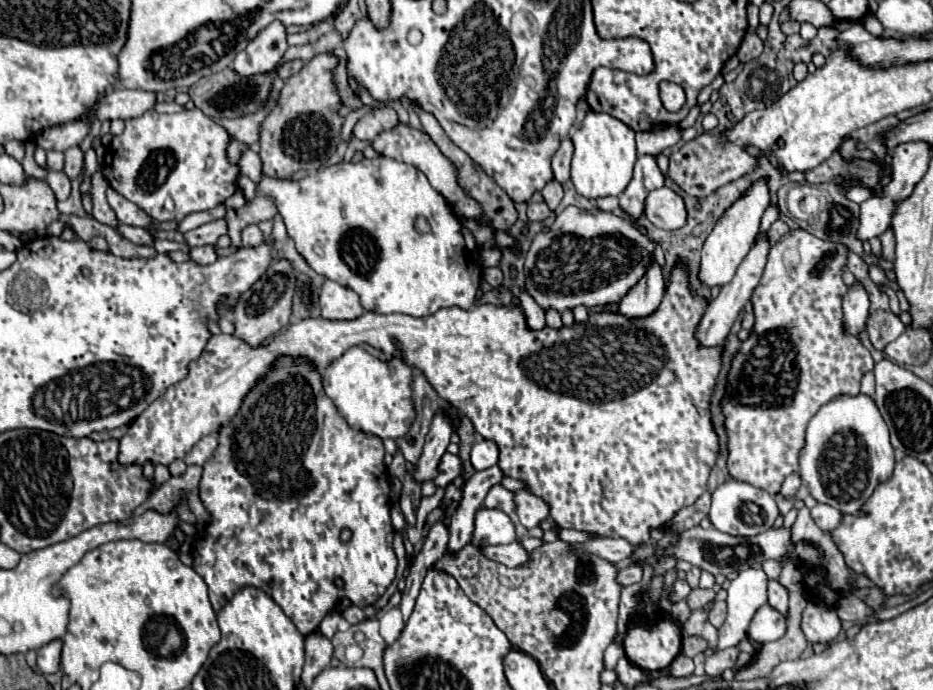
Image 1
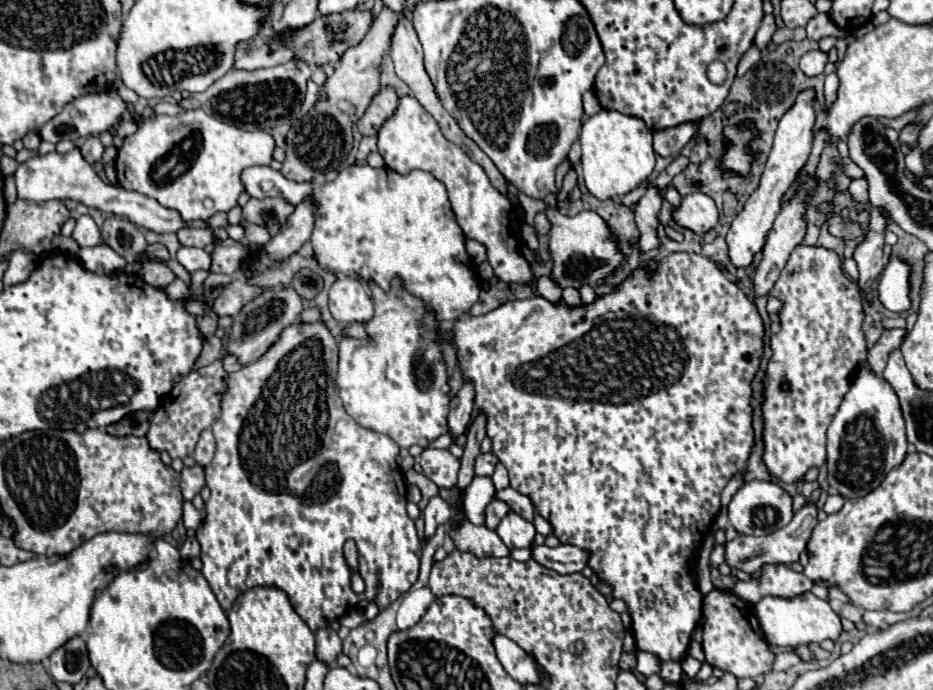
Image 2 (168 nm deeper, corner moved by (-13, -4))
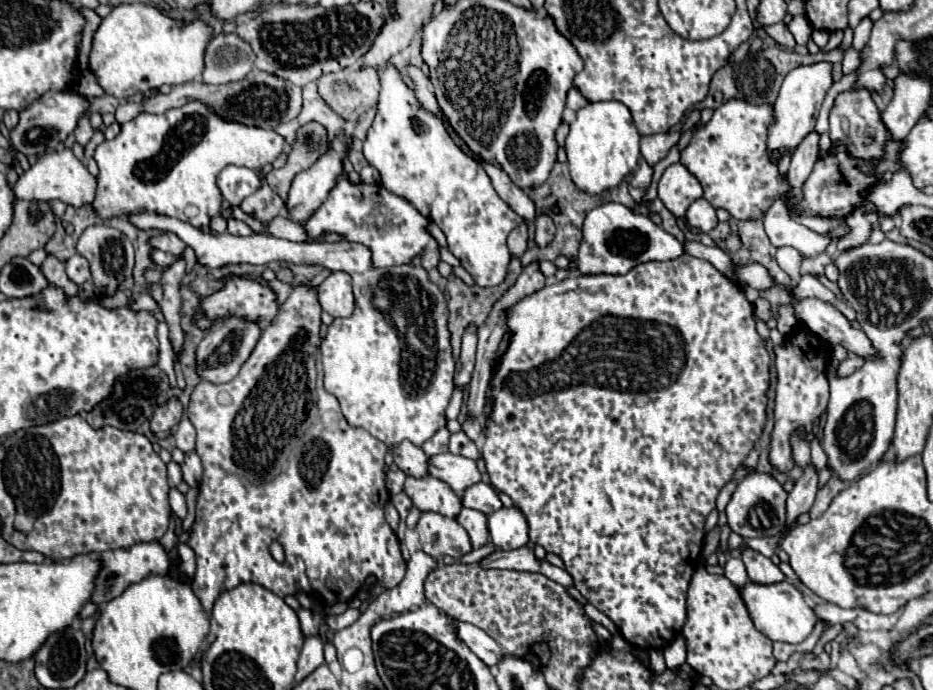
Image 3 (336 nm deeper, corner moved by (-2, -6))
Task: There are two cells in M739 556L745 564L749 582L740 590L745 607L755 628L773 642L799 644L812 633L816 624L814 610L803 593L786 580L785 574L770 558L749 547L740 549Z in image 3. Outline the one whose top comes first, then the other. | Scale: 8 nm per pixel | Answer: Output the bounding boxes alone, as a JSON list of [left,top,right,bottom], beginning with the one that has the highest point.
[[739,547,786,584],[740,581,816,645]]

